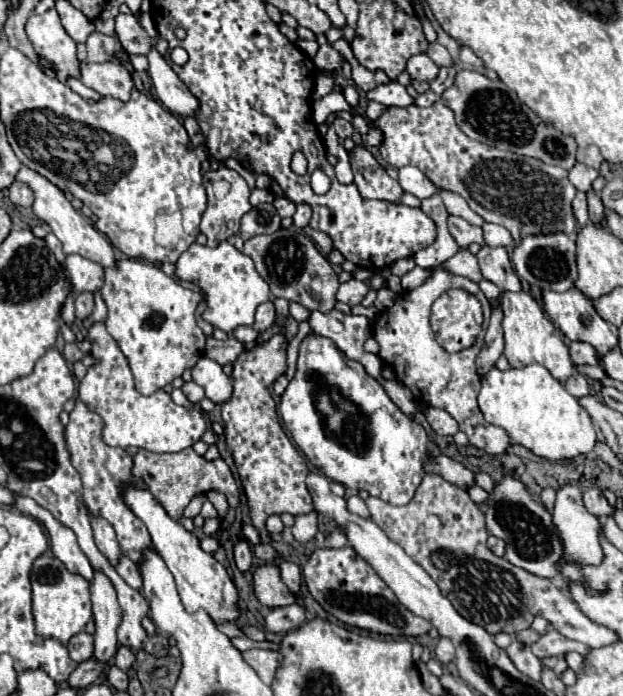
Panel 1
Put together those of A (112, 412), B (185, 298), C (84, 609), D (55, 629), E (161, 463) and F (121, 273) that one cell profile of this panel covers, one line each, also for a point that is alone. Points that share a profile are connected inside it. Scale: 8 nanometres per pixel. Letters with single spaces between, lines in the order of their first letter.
A
B F
C D
E

